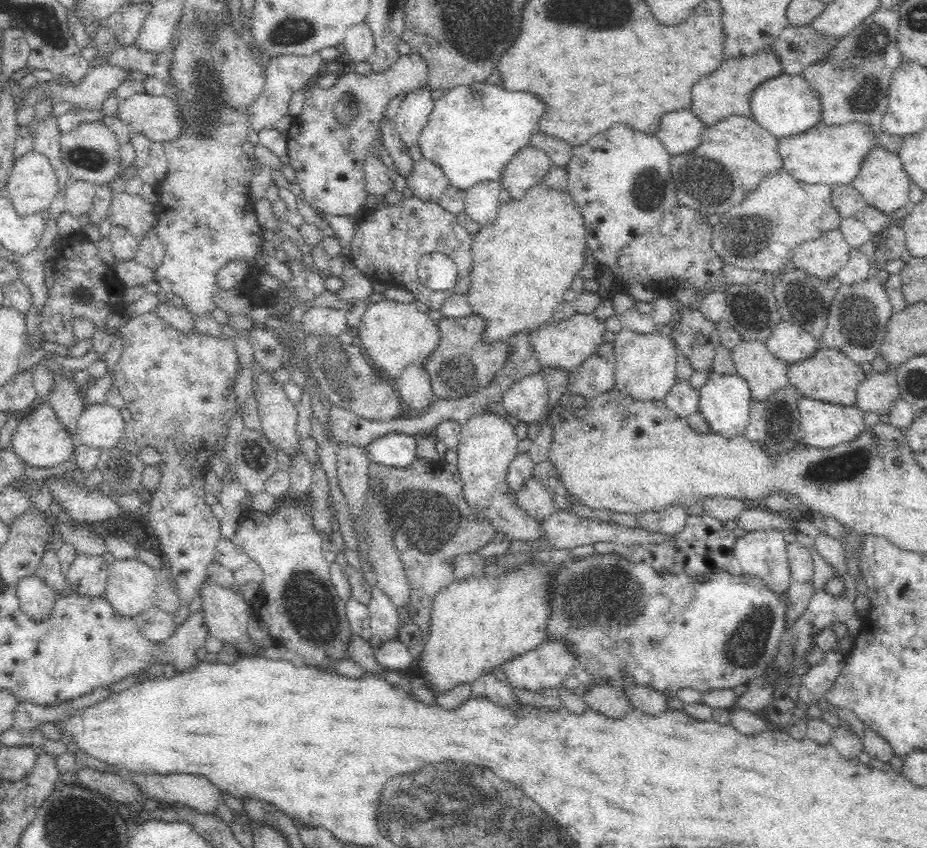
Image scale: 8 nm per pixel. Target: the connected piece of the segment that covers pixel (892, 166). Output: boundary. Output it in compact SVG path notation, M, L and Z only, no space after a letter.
M880 146L871 150L852 184L864 196L867 205L878 208L887 216L901 207L909 206L910 180L898 152L890 152Z

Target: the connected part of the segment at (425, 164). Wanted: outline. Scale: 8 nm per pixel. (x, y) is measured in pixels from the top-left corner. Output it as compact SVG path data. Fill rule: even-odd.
M427 156L415 162L414 170L407 179L407 187L412 189L414 197L428 201L439 201L450 184L441 164Z

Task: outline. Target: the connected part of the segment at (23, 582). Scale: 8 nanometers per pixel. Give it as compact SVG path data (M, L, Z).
M35 574L24 577L16 583L13 590L19 598L19 605L24 614L36 622L50 618L57 601L54 590Z

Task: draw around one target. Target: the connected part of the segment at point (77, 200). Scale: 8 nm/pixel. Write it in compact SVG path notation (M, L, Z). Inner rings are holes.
M69 180L62 195L65 212L74 217L87 215L95 206L96 185L82 180Z

